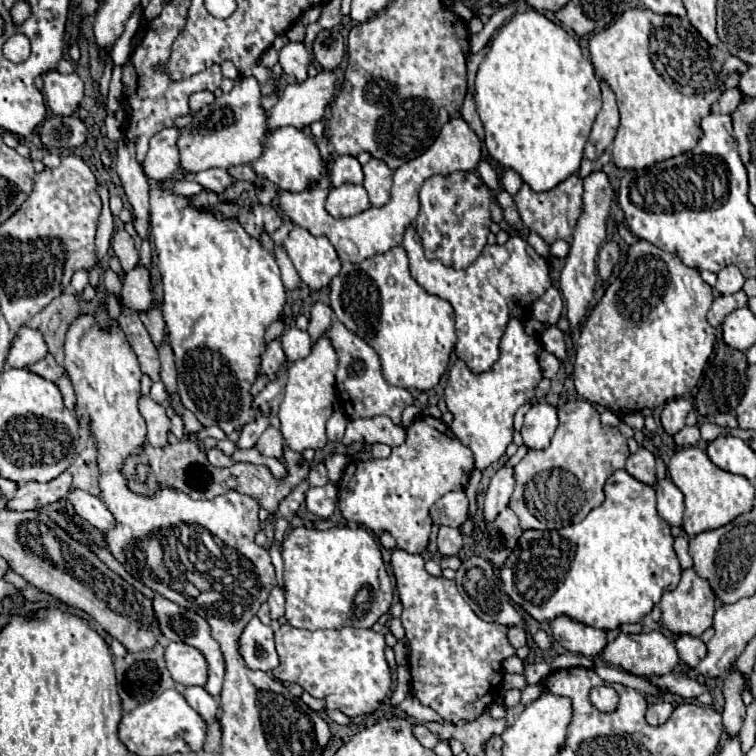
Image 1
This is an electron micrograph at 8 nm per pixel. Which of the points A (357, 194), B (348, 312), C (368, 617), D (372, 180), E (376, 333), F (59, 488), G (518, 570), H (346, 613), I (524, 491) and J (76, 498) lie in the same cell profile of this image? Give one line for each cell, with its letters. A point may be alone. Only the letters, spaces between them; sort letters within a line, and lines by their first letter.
A
B E
C H
D
F
G
I
J

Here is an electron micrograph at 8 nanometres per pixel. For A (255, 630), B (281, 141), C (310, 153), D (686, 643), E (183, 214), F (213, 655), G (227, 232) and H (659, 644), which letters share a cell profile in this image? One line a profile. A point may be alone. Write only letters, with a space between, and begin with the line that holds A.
A
B C
D
E G
F
H

